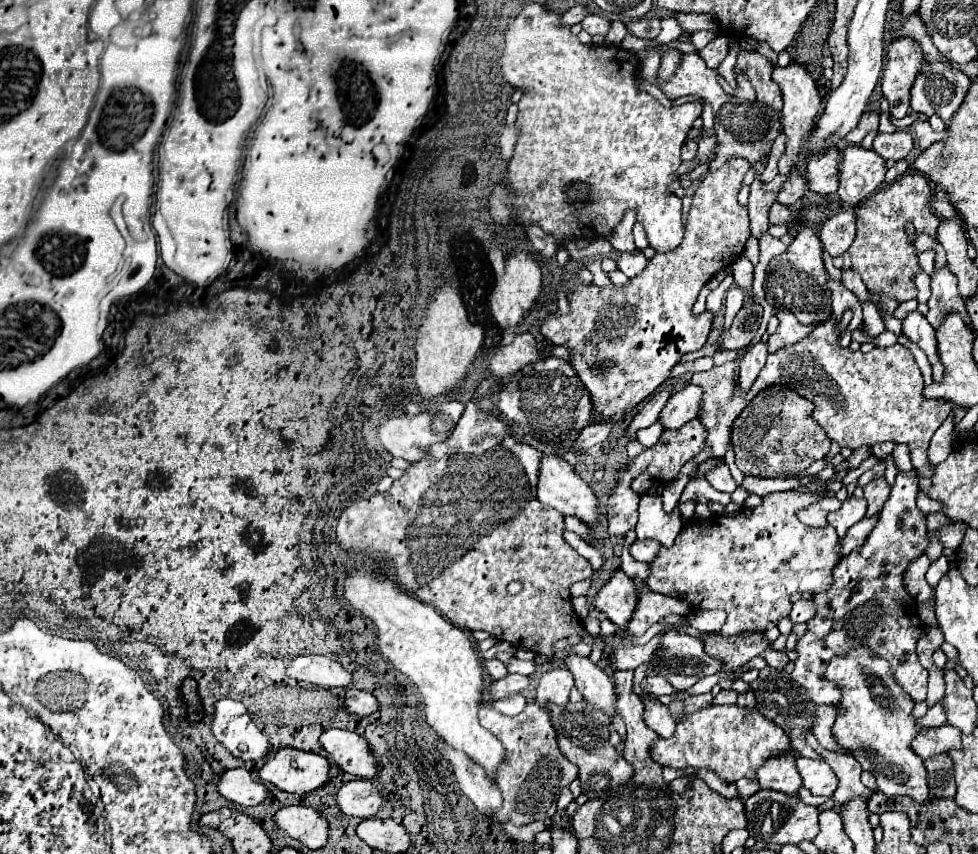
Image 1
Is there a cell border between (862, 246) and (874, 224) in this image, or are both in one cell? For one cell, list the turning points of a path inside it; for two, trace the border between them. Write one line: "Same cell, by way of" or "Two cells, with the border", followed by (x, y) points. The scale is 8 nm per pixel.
Same cell, by way of (861, 233)

